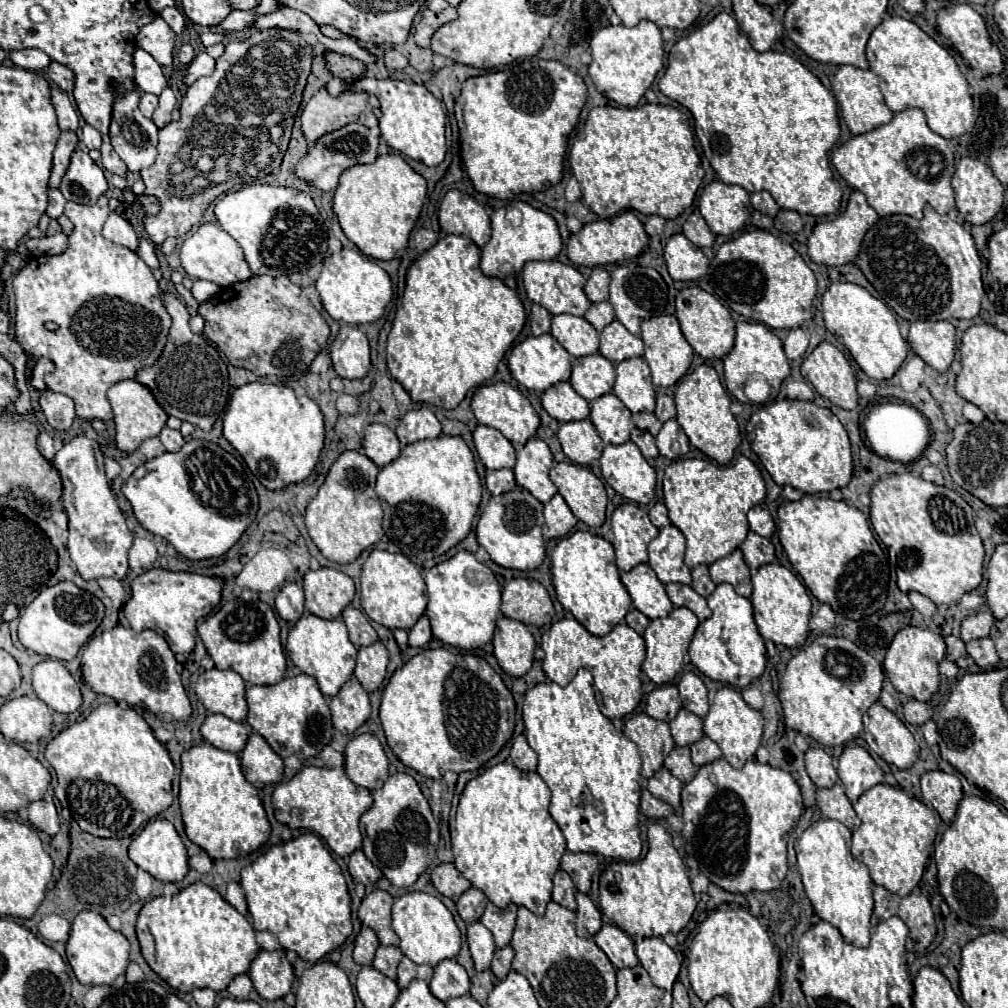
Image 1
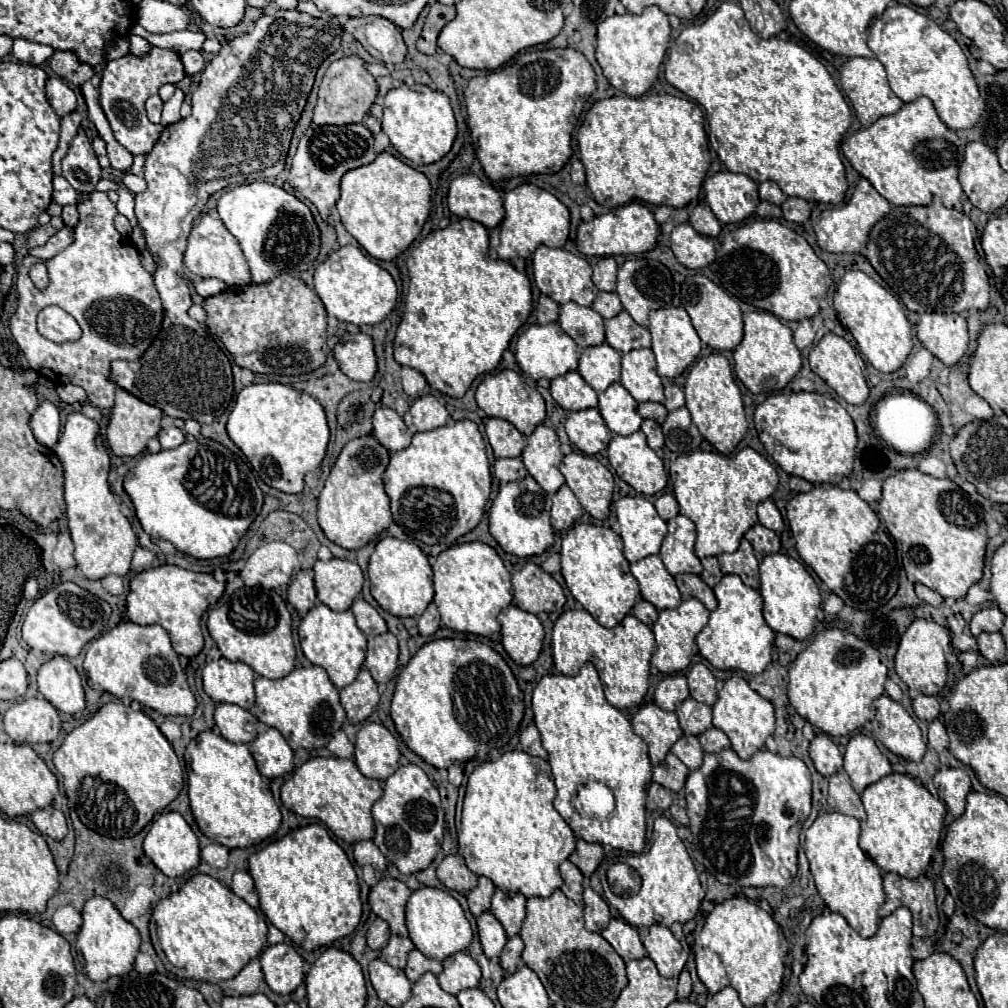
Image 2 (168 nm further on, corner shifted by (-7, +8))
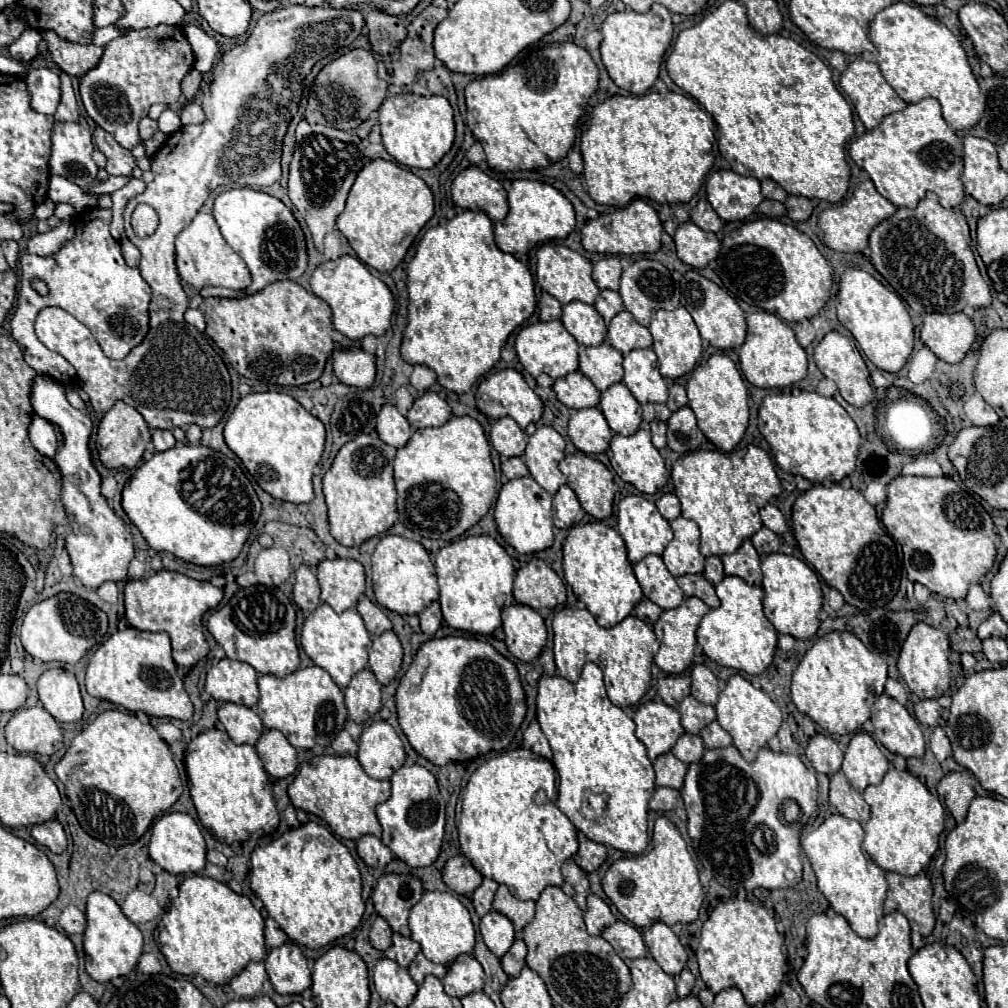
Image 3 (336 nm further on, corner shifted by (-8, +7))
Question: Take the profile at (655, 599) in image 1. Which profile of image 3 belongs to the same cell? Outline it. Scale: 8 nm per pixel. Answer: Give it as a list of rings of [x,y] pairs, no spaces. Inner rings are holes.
[[[647,555],[633,565],[633,571],[645,597],[661,609],[675,609],[683,603],[683,591],[659,555]]]

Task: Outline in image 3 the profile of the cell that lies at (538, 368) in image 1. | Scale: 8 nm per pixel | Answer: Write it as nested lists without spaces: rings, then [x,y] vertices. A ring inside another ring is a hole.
[[[553,319],[547,323],[539,321],[539,323],[523,327],[515,339],[515,351],[523,369],[531,377],[539,377],[541,373],[547,373],[551,379],[559,379],[579,369],[579,345],[567,333],[567,329],[563,327],[559,319]]]

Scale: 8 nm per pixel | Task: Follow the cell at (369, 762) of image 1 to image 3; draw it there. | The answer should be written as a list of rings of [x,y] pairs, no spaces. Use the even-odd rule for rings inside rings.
[[[387,721],[371,723],[359,739],[357,759],[373,779],[389,779],[405,763],[405,749]]]

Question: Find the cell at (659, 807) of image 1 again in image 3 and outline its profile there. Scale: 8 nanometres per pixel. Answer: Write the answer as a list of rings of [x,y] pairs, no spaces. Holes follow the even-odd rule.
[[[657,787],[651,801],[649,801],[649,807],[653,811],[669,811],[669,809],[675,809],[675,803],[679,799],[679,791],[677,789],[669,789],[669,787]]]

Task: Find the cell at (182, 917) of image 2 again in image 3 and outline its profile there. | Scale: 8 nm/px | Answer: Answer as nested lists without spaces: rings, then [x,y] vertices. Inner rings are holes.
[[[191,875],[179,885],[179,895],[157,925],[157,943],[169,967],[179,975],[201,975],[213,985],[227,985],[249,961],[263,961],[267,949],[263,941],[263,917],[245,895],[237,895],[225,883]]]

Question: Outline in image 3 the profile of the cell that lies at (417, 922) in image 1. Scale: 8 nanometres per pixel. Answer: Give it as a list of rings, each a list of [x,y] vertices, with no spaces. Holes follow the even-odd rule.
[[[425,891],[421,901],[409,913],[411,939],[421,945],[423,955],[441,965],[451,965],[453,959],[461,953],[473,953],[475,947],[475,929],[465,905],[453,893]]]

